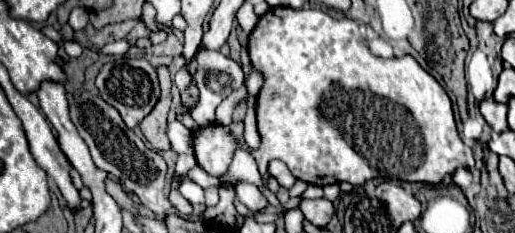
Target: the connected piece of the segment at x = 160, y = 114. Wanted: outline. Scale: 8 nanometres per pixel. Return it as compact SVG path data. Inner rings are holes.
M159 67L159 85L161 85L161 97L159 103L153 107L153 111L147 115L147 119L143 119L143 123L139 123L143 135L147 137L147 141L153 145L153 149L157 151L165 151L171 149L171 143L165 135L165 125L167 125L167 111L171 107L171 77L167 67Z

